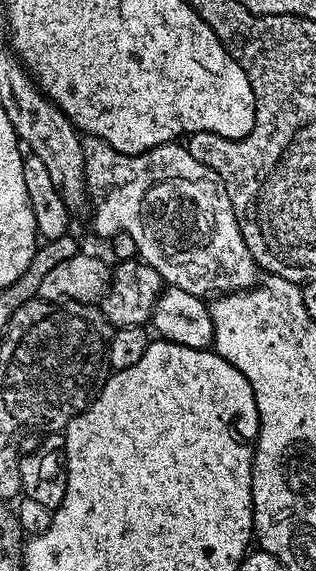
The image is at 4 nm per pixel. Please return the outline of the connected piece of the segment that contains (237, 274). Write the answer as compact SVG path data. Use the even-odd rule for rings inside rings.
M91 138L85 144L83 173L87 179L87 194L90 207L95 207L95 213L92 214L91 220L95 223L96 234L104 236L104 238L110 238L117 235L118 232L127 232L129 238L133 238L133 242L137 242L137 250L139 251L138 259L149 266L153 266L153 270L157 270L157 274L161 274L161 278L170 287L189 290L189 294L204 298L210 297L212 294L241 292L256 287L257 281L260 279L258 276L261 276L261 269L256 264L253 254L249 254L249 246L245 246L245 238L241 234L239 223L233 214L233 206L229 202L229 194L225 190L221 178L209 166L197 162L197 158L193 158L193 154L189 154L189 150L182 143L172 142L170 144L162 144L148 152L130 156L129 154L121 154L117 150L113 150L113 146L109 146L103 140Z

